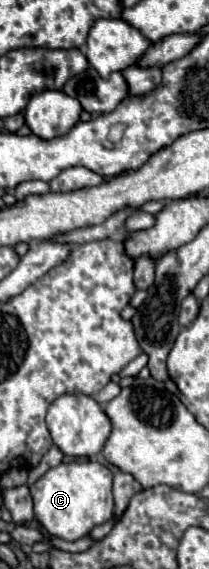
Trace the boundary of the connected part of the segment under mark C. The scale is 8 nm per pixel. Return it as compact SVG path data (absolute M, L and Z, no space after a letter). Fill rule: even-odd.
M70 461L44 473L32 487L34 513L40 525L54 537L78 541L86 537L96 525L106 523L114 511L112 499L112 471L96 461Z

